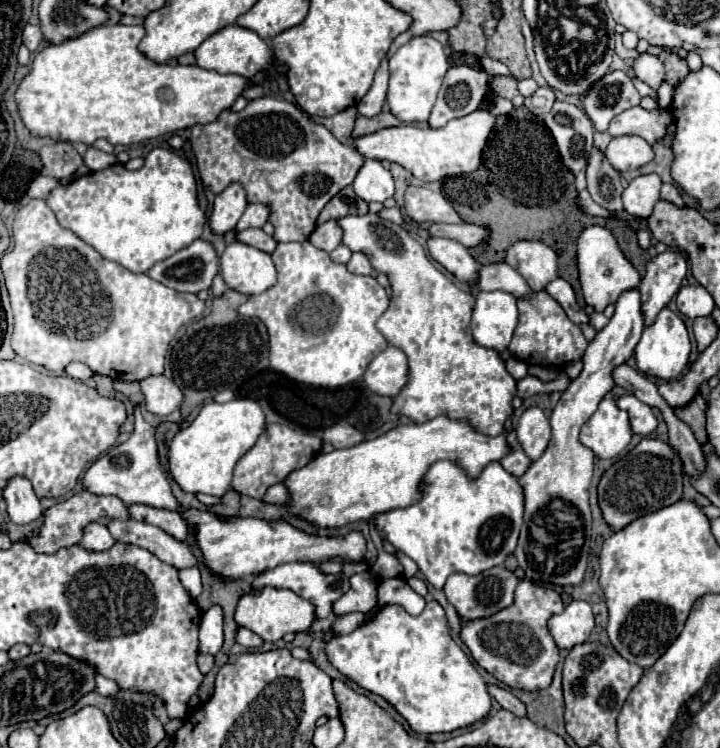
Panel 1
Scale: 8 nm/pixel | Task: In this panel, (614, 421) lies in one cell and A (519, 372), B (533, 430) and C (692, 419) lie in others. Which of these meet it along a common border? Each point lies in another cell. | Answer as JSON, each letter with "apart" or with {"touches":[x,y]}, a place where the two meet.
{"A":"apart","B":"apart","C":"apart"}

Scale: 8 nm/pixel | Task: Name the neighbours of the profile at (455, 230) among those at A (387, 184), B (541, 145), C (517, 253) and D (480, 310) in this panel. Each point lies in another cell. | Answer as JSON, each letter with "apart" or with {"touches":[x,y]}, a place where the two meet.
{"A":"apart","B":{"touches":[481,225]},"C":"apart","D":"apart"}

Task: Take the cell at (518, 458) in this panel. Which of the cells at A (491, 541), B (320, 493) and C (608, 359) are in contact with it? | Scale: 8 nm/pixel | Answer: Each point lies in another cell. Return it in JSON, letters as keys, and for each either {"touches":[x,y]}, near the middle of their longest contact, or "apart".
{"A":{"touches":[507,470]},"B":{"touches":[508,449]},"C":{"touches":[525,470]}}

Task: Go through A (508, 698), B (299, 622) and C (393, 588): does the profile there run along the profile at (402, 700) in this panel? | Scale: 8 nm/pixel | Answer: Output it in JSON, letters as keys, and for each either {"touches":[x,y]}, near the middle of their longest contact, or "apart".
{"A":{"touches":[489,692]},"B":"apart","C":{"touches":[405,609]}}

